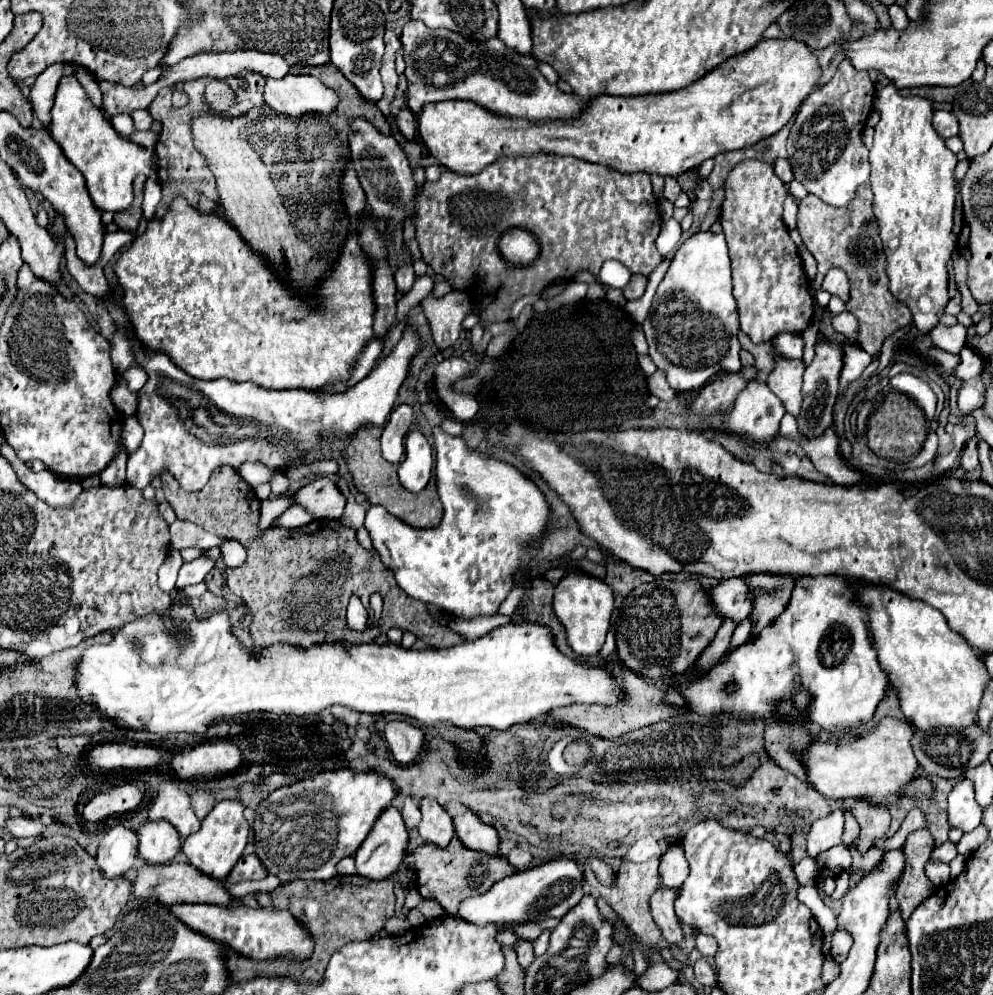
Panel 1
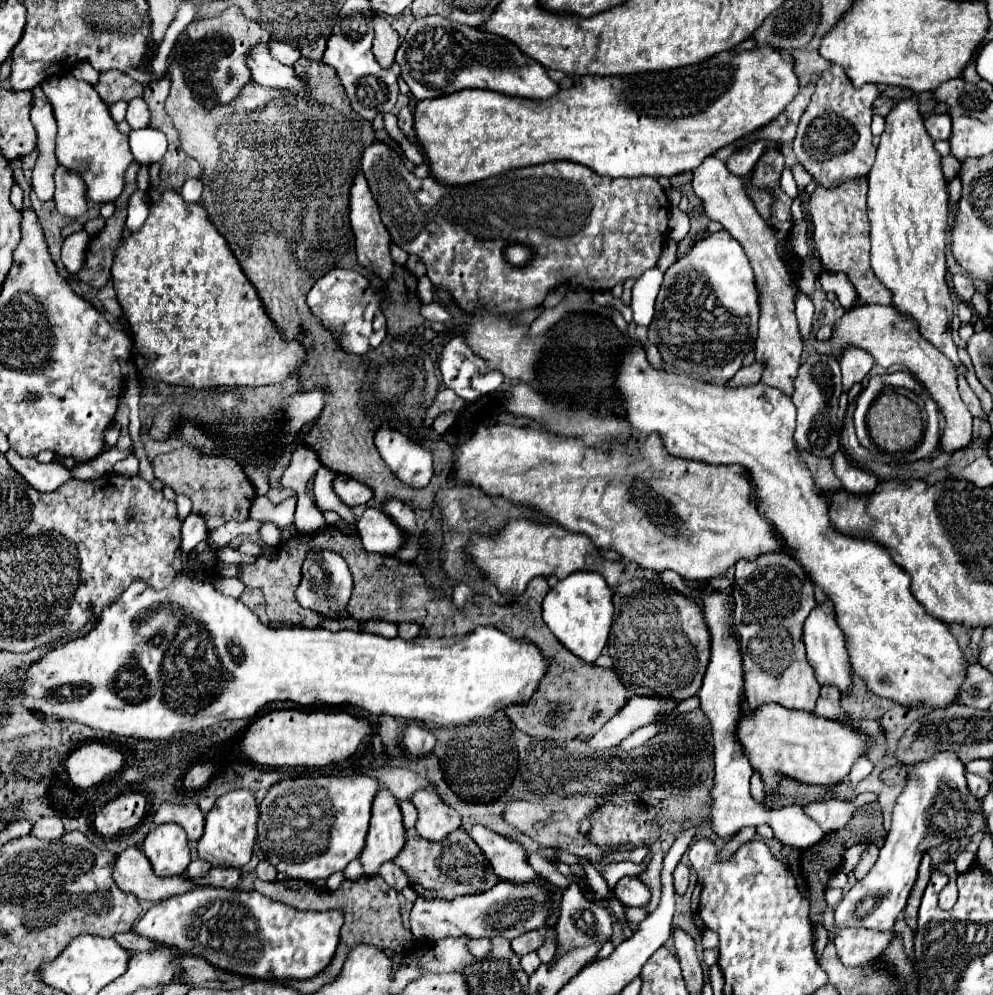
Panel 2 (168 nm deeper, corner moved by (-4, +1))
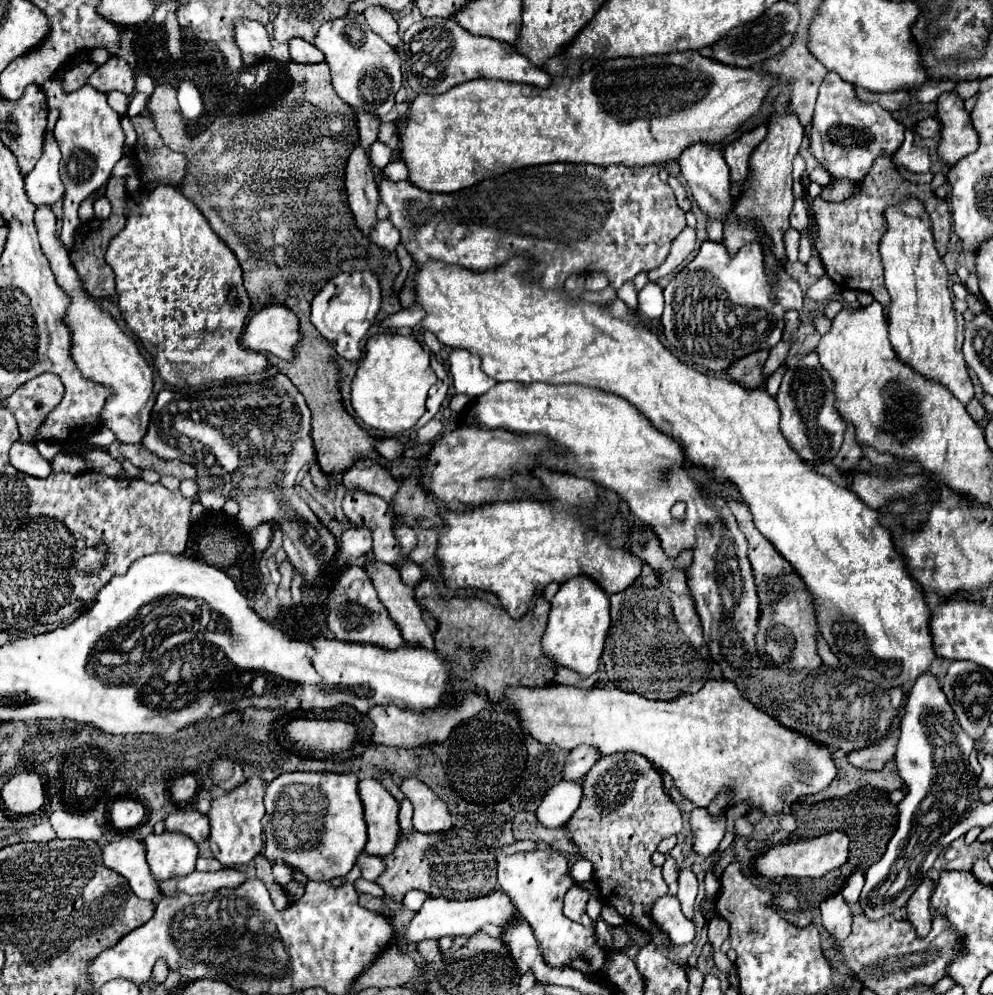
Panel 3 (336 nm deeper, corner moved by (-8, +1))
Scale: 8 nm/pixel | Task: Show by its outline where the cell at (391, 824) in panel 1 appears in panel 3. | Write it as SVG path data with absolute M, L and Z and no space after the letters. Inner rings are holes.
M362 779L358 783L360 801L364 807L364 821L368 825L368 855L388 855L400 837L398 829L398 801L376 779Z

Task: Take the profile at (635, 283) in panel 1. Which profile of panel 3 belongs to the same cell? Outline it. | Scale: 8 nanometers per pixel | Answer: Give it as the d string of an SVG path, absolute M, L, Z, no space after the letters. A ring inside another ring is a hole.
M628 281L628 283L622 285L622 289L618 291L618 299L624 301L630 309L636 309L638 307L638 293L636 293L632 281Z

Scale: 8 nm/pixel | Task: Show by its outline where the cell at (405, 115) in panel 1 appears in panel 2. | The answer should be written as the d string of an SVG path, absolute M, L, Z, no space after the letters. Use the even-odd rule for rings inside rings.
M408 107L398 113L398 125L400 125L400 129L402 129L410 139L414 139L414 137L412 137L412 135L414 135L414 117L412 117L412 111L410 111Z

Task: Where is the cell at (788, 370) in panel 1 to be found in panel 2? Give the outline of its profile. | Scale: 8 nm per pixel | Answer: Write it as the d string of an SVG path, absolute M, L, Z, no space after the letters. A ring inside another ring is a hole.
M714 155L706 157L704 163L696 169L692 187L696 197L702 201L704 213L722 223L722 227L740 241L744 247L750 265L756 275L756 285L760 289L760 331L756 339L756 361L764 365L764 373L760 383L778 387L786 397L792 397L794 393L794 379L802 363L802 339L794 315L794 297L798 293L798 287L794 285L794 275L788 273L782 257L776 251L778 237L768 229L766 221L758 215L752 201L742 189L744 179L738 175L732 175L726 165L716 159Z

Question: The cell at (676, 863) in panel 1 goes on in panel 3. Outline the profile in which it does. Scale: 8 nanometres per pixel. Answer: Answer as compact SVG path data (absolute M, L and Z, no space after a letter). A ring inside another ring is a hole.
M682 869L680 877L678 877L678 901L682 903L682 911L688 919L694 917L694 899L696 899L696 891L698 891L698 881L696 875L692 873L692 869Z

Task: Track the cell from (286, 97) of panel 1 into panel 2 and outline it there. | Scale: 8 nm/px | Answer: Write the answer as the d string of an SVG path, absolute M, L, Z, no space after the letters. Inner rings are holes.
M258 45L252 49L252 53L248 57L248 67L252 71L252 81L262 87L290 91L294 95L310 91L308 81L302 79L300 75L296 75L296 71L292 67L280 65L276 59L270 57L268 45Z

